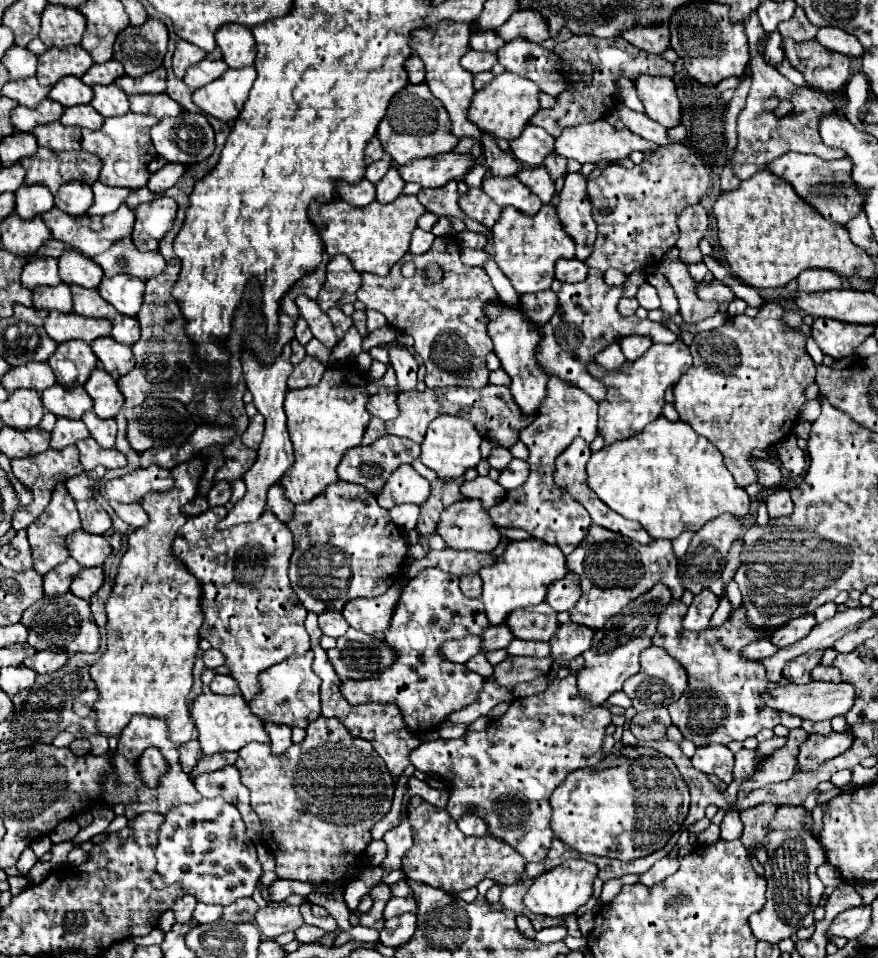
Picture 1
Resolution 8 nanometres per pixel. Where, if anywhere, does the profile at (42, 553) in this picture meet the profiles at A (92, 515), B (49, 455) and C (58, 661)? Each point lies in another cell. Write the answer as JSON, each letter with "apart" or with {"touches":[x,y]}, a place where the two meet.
{"A":{"touches":[78,514]},"B":{"touches":[47,505]},"C":"apart"}

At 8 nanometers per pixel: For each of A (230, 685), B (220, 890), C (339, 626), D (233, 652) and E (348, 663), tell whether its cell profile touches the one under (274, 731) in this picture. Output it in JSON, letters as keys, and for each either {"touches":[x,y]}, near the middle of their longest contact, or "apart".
{"A":"apart","B":"apart","C":"apart","D":"apart","E":"apart"}

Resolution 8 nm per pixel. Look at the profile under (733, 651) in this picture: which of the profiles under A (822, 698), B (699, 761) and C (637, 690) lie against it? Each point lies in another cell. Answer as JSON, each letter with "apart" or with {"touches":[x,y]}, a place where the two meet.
{"A":{"touches":[768,704]},"B":{"touches":[713,743]},"C":{"touches":[679,664]}}

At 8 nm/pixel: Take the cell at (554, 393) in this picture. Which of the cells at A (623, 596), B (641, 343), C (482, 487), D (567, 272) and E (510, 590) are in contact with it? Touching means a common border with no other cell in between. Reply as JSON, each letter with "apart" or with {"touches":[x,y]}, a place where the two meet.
{"A":{"touches":[582,542]},"B":"apart","C":{"touches":[500,502]},"D":"apart","E":{"touches":[550,544]}}

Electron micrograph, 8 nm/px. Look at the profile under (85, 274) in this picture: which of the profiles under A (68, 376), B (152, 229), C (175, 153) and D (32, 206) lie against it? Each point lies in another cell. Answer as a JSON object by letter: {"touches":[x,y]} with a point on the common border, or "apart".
{"A":"apart","B":"apart","C":"apart","D":"apart"}

